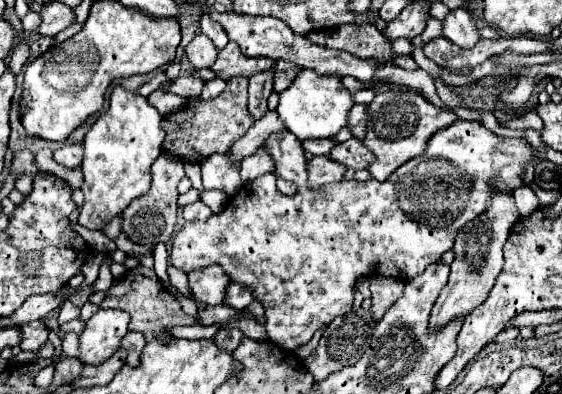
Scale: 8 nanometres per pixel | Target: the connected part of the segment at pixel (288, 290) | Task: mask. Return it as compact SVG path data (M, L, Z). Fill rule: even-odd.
M456 120L448 128L434 132L424 154L402 164L402 168L382 184L370 178L366 182L342 180L320 188L308 188L304 148L292 132L276 132L266 140L266 148L276 162L276 172L246 182L228 206L220 214L210 216L210 220L186 222L172 242L170 260L172 266L184 272L220 264L230 282L238 282L252 290L254 300L262 302L268 340L290 352L308 344L320 326L330 324L336 316L350 310L348 304L352 304L354 284L360 276L410 280L438 262L440 256L450 250L450 244L454 244L454 232L458 232L462 224L474 220L474 216L486 212L492 188L498 188L498 184L506 184L510 190L520 186L524 166L532 160L532 148L522 138L502 138L480 122ZM276 176L292 180L296 184L296 194L284 196L276 188Z

